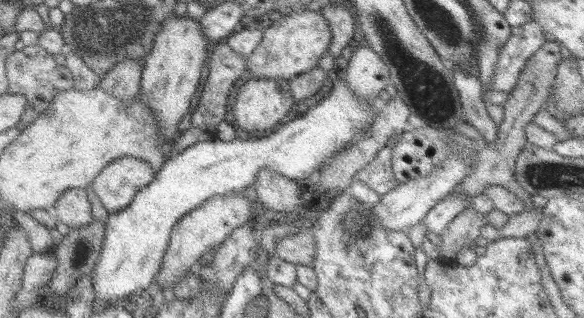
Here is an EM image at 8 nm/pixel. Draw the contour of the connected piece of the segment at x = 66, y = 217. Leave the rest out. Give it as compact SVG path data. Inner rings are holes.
M77 188L63 191L50 212L57 221L67 225L68 229L83 227L92 220L86 195Z

